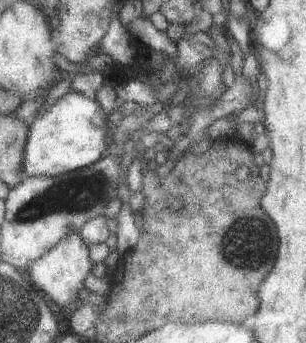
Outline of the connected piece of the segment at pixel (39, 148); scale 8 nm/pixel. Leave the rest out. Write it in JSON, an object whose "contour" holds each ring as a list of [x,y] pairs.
{"contour":[[[68,91],[52,106],[38,112],[27,123],[27,133],[22,150],[22,176],[58,176],[84,168],[106,154],[109,128],[98,102],[80,92]]]}

